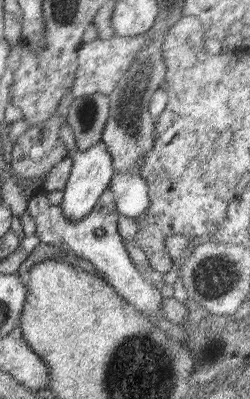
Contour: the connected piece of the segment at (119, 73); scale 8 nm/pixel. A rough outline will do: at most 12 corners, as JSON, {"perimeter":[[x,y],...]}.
{"perimeter":[[96,39],[77,51],[75,98],[109,96],[149,40]]}

